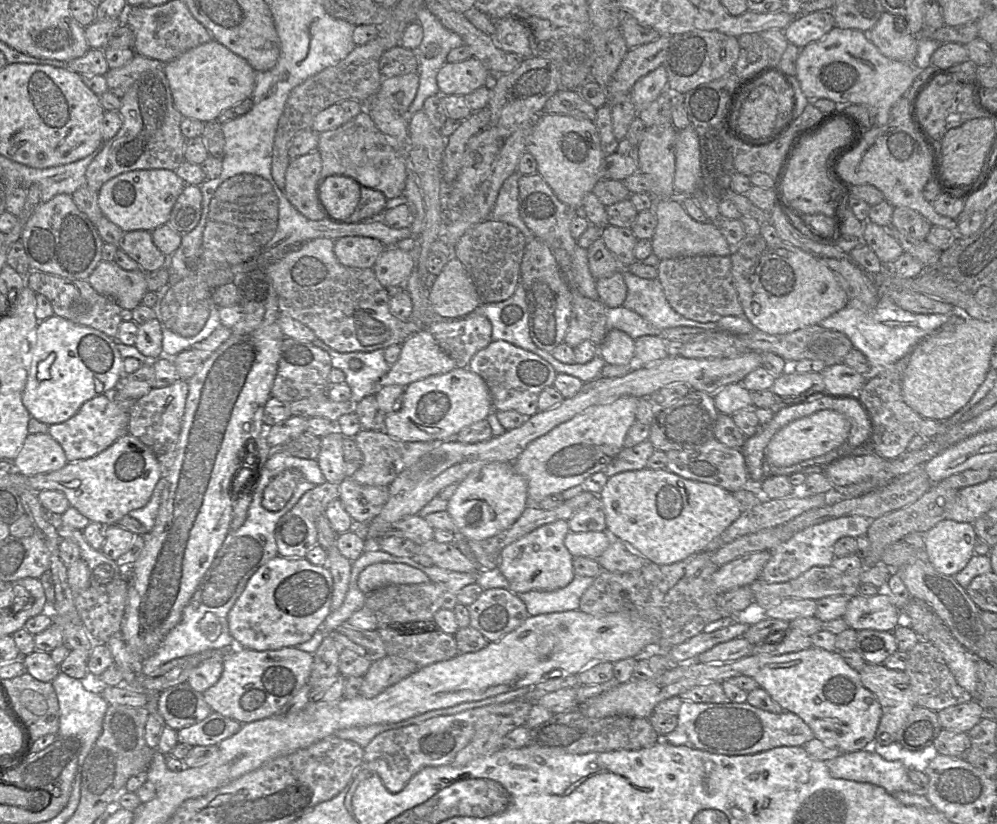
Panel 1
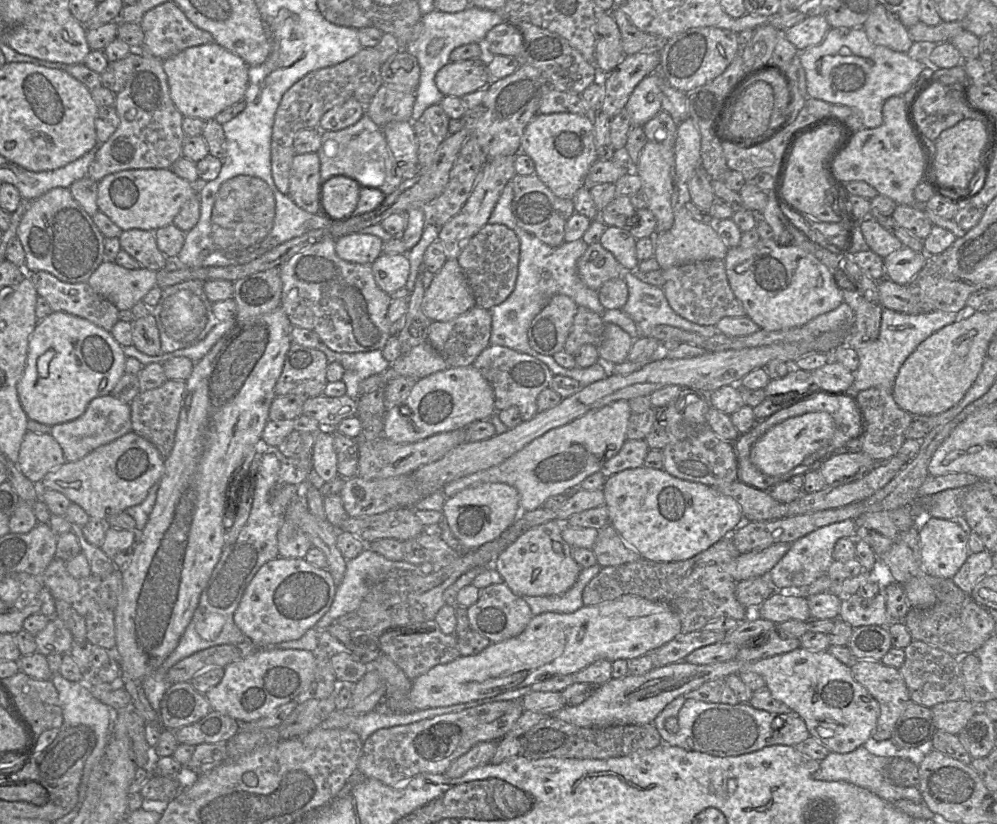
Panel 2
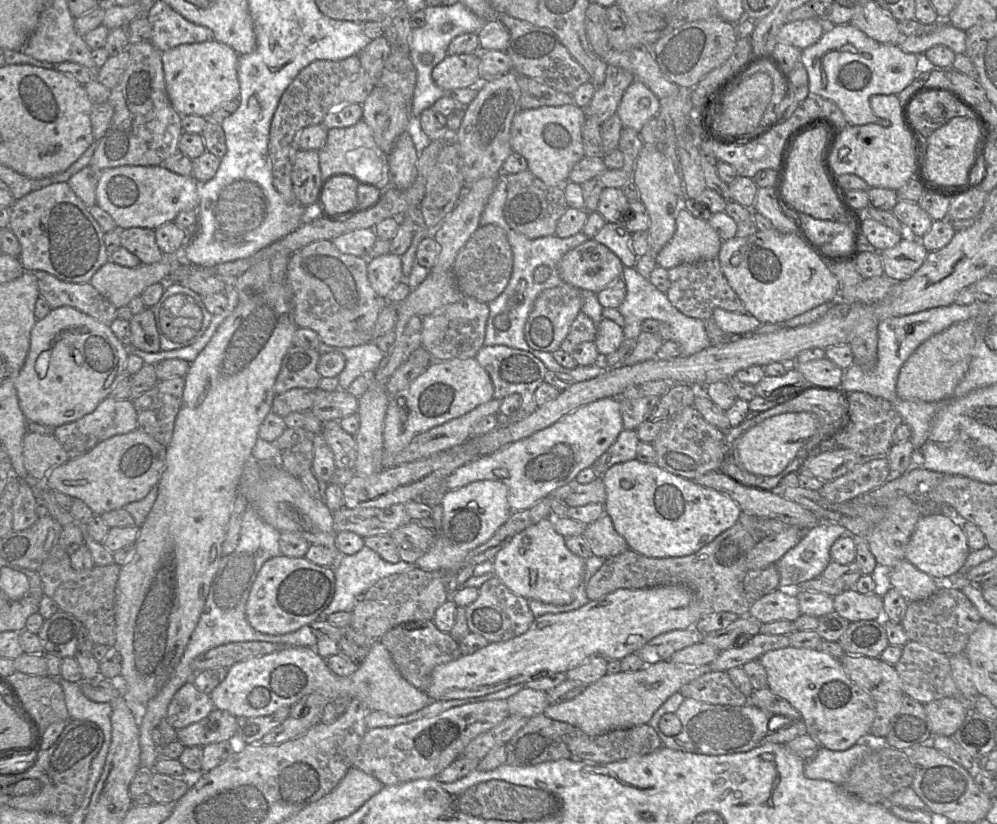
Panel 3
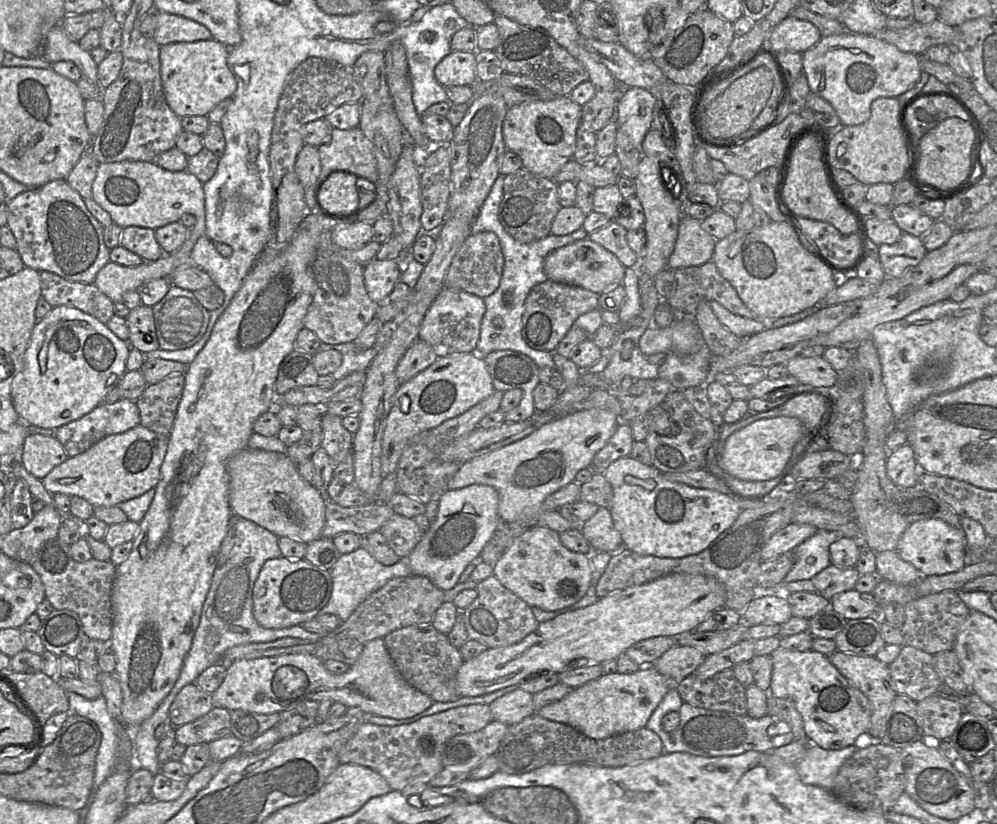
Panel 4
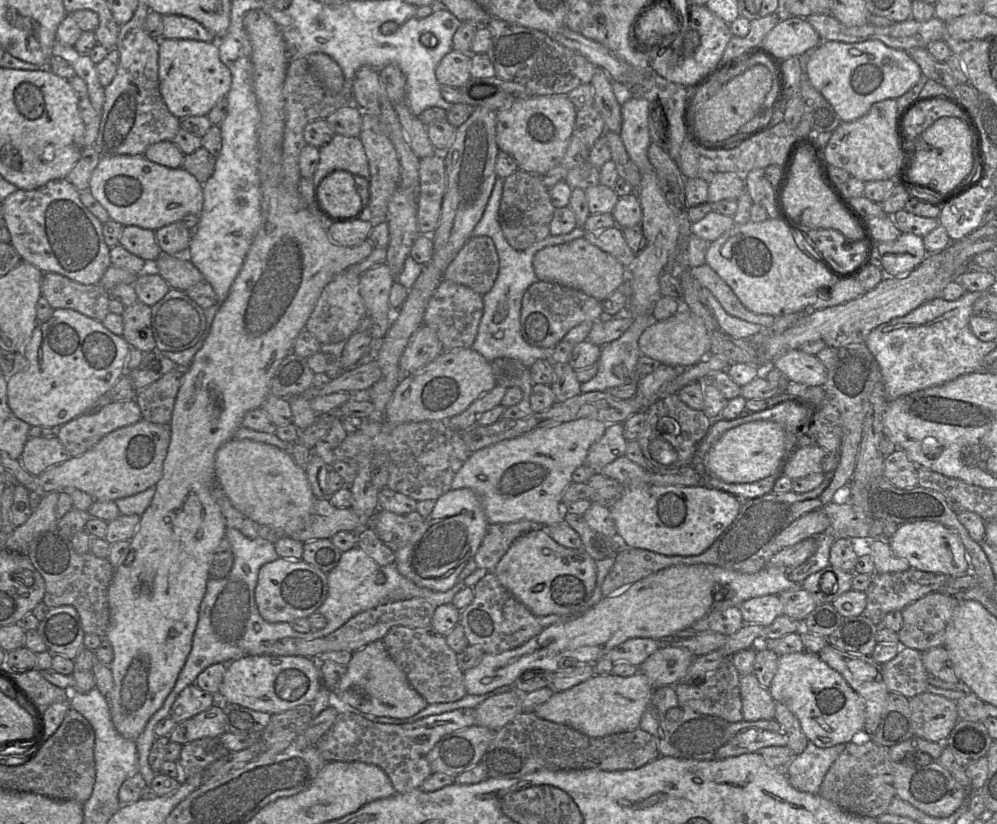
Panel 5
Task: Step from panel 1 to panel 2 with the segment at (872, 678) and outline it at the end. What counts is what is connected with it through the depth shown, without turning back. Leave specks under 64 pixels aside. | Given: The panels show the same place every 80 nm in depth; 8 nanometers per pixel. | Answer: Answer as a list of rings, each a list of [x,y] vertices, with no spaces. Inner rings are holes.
[[[857,660],[850,668],[854,679],[879,703],[880,713],[872,738],[877,741],[890,739],[910,701],[900,671],[875,660]]]

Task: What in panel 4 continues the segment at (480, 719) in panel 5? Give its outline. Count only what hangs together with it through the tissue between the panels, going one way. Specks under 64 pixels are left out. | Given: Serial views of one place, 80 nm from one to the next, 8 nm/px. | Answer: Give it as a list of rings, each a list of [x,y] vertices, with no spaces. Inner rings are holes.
[[[517,689],[507,693],[489,704],[494,720],[507,726],[519,723],[524,718],[536,713],[533,695]]]

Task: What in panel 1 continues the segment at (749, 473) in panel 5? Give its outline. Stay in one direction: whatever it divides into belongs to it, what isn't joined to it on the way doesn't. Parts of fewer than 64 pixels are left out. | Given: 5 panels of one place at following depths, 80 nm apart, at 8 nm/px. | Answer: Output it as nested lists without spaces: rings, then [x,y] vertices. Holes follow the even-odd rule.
[[[833,410],[817,411],[775,433],[767,446],[768,460],[775,466],[785,467],[827,454],[845,442],[850,429],[851,423],[845,415]]]

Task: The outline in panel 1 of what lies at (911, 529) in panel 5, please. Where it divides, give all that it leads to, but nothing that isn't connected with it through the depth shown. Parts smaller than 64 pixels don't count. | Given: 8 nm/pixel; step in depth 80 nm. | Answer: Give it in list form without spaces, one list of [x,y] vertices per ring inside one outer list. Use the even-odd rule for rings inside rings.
[[[943,519],[923,538],[932,566],[942,574],[954,576],[973,556],[977,535],[972,523]]]

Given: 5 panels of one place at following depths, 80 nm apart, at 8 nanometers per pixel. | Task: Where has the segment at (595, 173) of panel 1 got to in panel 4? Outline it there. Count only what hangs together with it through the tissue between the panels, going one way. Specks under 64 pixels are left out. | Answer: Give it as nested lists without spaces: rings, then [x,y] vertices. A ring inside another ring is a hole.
[[[558,96],[550,101],[523,102],[513,106],[508,109],[502,126],[505,147],[521,157],[525,169],[551,179],[572,159],[581,116],[582,106],[569,96]]]

